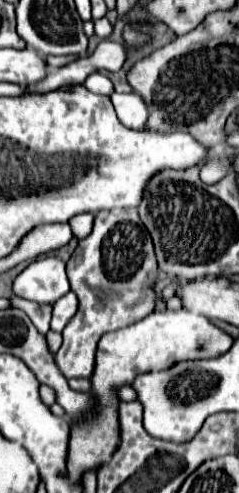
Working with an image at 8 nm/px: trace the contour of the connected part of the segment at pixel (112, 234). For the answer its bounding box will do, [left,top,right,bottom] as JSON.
[56,208,158,378]

